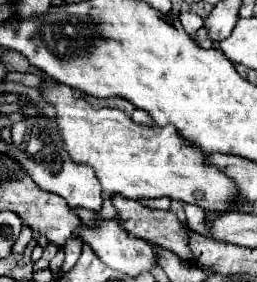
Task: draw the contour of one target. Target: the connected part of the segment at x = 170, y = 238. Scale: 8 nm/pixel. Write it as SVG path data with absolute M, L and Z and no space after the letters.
M112 196L112 202L118 208L122 226L126 226L130 234L166 248L182 260L192 260L192 250L188 248L190 228L188 224L182 224L174 212L152 210L124 196Z

